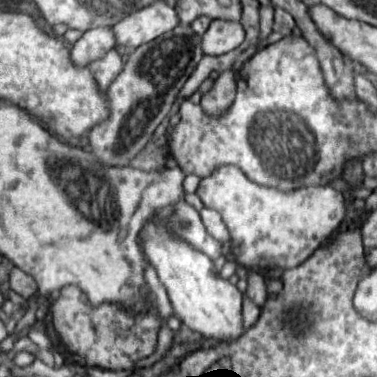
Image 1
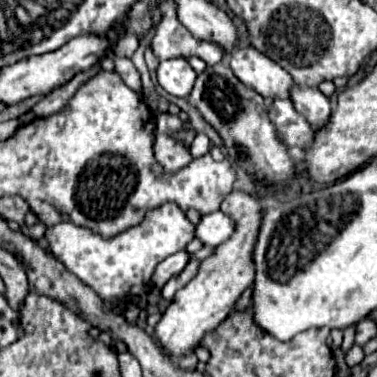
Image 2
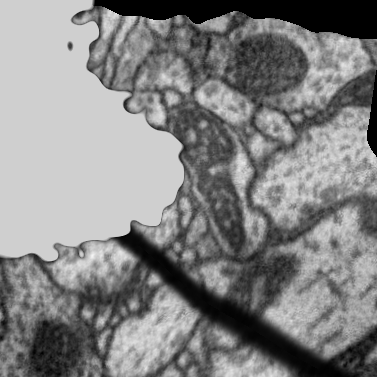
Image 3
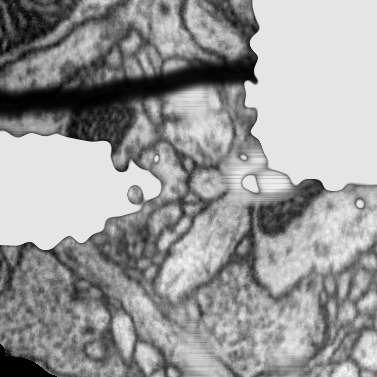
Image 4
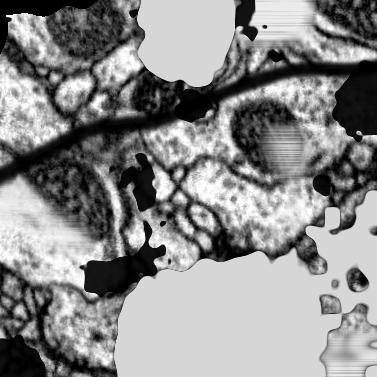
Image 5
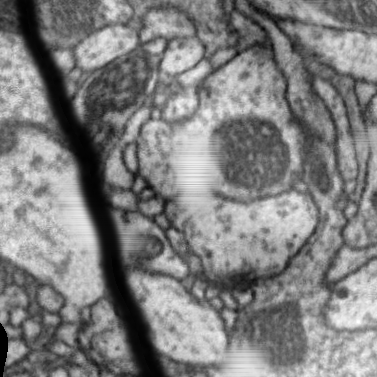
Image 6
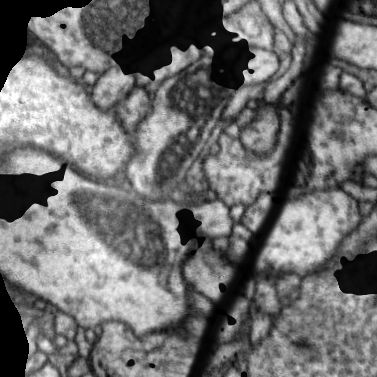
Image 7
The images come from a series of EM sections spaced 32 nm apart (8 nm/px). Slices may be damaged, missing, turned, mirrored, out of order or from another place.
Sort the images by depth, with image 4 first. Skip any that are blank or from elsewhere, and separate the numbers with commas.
4, 2, 5, 7, 1, 3, 6

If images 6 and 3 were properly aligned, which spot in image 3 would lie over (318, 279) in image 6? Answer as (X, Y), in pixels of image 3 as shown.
(20, 293)

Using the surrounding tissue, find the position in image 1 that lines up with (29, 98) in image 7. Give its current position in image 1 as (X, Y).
(8, 52)

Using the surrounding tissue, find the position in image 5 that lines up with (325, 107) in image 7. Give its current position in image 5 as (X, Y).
(318, 92)

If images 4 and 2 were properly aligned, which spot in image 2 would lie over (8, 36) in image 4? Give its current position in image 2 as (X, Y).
(5, 44)

